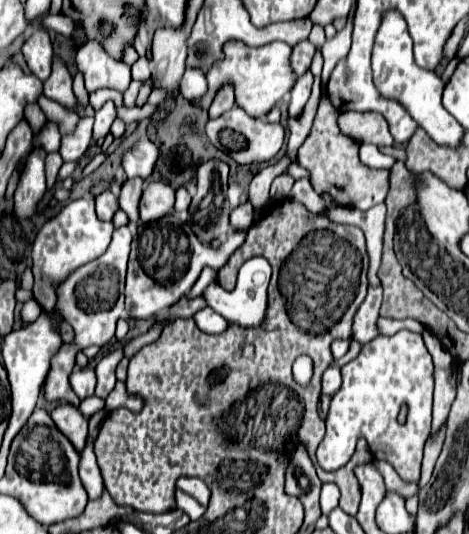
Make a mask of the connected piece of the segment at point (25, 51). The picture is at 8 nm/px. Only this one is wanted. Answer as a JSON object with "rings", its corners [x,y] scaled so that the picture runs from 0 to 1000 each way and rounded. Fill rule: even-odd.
{"rings":[[[81,54],[60,69],[60,77],[47,84],[47,103],[51,103],[64,133],[81,148],[98,152],[107,144],[107,129],[111,129],[111,114],[115,114],[115,88],[94,54]]]}

